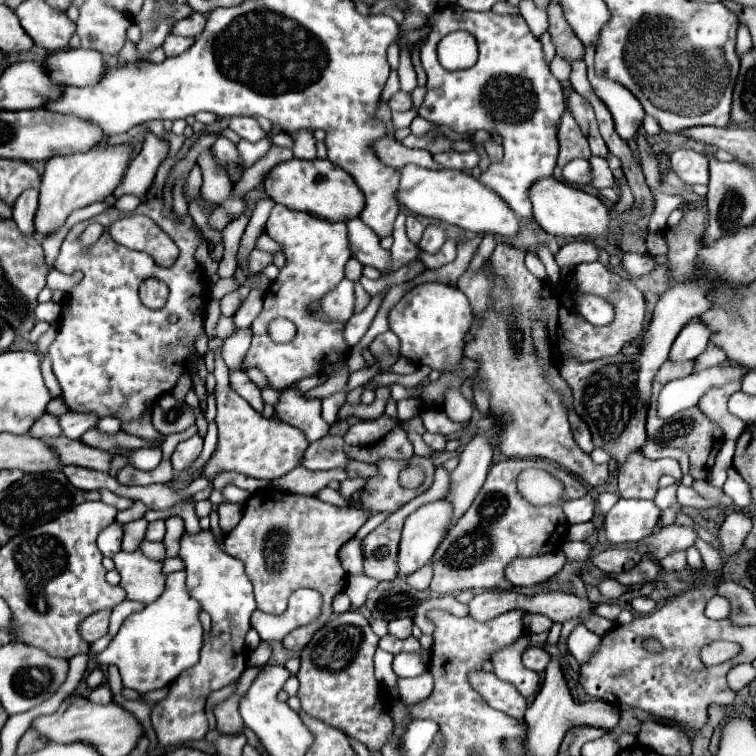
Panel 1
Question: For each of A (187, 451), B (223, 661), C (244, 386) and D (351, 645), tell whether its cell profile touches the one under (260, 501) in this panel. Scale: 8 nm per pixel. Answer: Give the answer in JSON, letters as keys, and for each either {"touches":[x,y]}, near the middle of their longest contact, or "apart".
{"A":"apart","B":{"touches":[245,573]},"C":"apart","D":{"touches":[314,633]}}

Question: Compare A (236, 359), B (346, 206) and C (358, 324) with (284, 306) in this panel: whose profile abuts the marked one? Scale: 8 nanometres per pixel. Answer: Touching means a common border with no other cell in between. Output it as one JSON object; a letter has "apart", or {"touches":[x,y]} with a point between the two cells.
{"A":{"touches":[248,349]},"B":{"touches":[309,213]},"C":{"touches":[344,336]}}

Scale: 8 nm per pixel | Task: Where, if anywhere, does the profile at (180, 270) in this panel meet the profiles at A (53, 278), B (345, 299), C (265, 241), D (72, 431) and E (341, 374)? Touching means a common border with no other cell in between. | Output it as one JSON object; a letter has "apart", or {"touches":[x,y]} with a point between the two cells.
{"A":{"touches":[71,274]},"B":"apart","C":"apart","D":{"touches":[85,412]},"E":"apart"}

